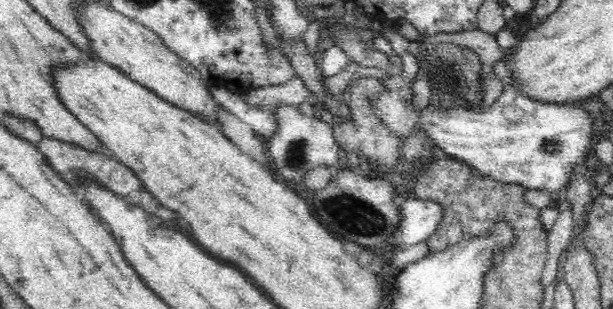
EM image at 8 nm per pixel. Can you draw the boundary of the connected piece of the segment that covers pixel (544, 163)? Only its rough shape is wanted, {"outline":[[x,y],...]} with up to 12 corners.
{"outline":[[420,65],[381,79],[376,118],[401,141],[528,191],[560,191],[586,161],[594,118],[541,103],[492,66],[490,109],[413,103]]}

